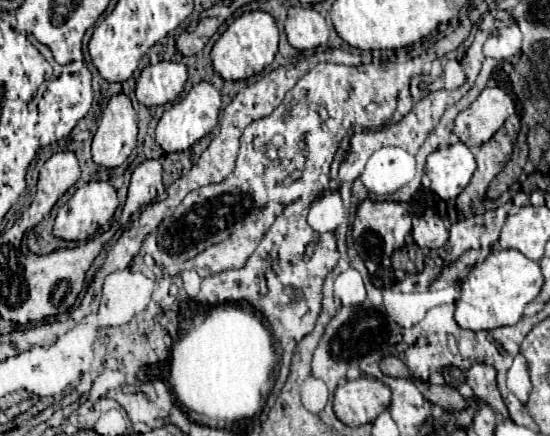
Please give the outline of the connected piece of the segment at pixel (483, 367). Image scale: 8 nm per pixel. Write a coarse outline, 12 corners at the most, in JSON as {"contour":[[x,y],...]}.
{"contour":[[474,364],[466,384],[476,398],[508,420],[508,408],[496,386],[496,370]]}

